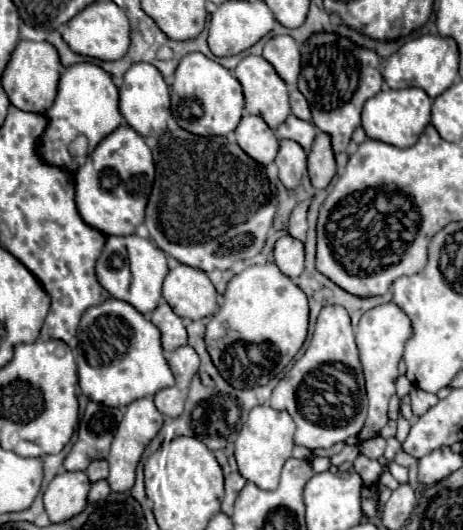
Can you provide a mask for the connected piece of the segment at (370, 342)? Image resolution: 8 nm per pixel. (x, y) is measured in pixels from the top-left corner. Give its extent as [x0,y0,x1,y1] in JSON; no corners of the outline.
[355,303,411,441]

